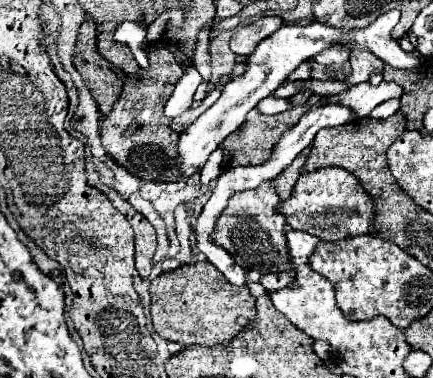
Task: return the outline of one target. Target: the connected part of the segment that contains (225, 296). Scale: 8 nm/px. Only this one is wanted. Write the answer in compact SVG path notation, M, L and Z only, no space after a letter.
M210 262L184 264L172 272L160 274L150 284L150 296L154 330L162 338L182 346L200 344L210 348L216 344L228 344L242 330L238 324L240 316L246 320L256 318L256 300L248 286L236 288L234 284L228 284L228 280L224 280Z

